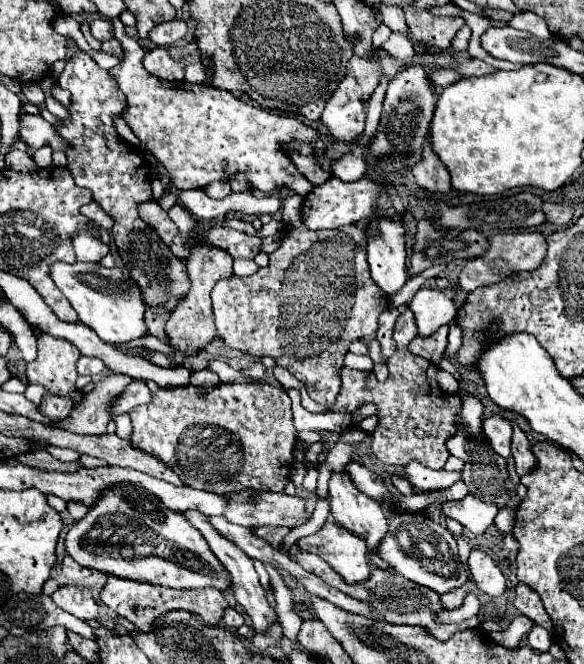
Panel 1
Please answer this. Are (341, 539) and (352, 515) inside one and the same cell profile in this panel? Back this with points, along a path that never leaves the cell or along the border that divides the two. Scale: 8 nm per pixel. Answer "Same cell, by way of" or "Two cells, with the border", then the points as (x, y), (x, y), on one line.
Two cells, with the border (331, 519), (333, 522), (338, 523), (340, 527), (345, 527), (346, 531), (350, 531), (350, 533), (366, 541), (369, 562)

